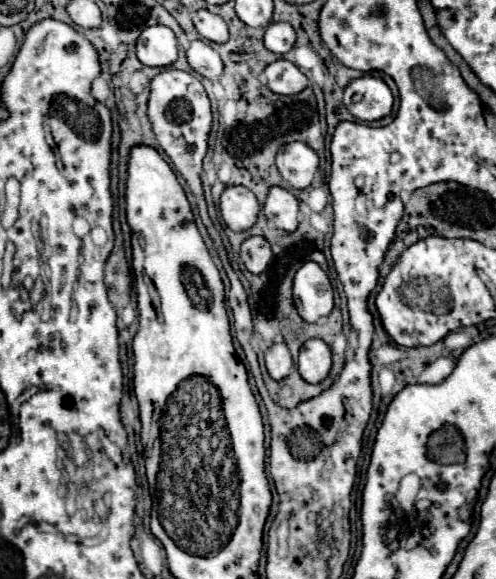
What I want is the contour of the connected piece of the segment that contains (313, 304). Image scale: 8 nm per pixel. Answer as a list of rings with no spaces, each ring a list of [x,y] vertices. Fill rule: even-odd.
[[[306,262],[294,276],[294,306],[306,322],[318,322],[334,308],[334,292],[326,272],[316,262]]]

